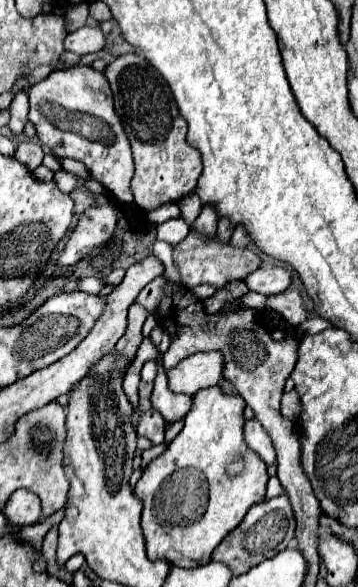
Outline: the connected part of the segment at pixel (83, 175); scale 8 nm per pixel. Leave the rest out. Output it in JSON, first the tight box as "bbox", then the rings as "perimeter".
{"bbox":[59,158,91,179],"perimeter":[[[59,158],[62,169],[71,172],[81,179],[91,179],[89,172],[82,162],[75,161],[69,158]]]}

